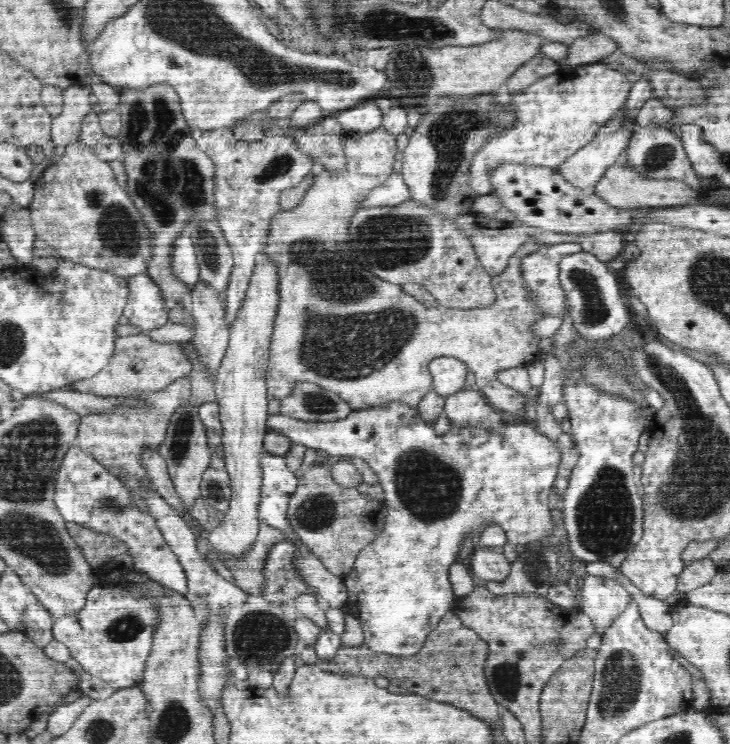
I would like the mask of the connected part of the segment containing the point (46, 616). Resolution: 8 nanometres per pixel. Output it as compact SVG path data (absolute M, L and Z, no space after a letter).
M31 601L22 614L23 634L38 647L46 647L53 640L52 616L40 603Z

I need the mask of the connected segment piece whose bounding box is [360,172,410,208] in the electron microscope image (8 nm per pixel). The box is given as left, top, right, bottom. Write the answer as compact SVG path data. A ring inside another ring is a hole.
M393 172L382 186L372 190L360 208L396 206L405 200L410 200L410 189L404 183L404 177L399 172Z

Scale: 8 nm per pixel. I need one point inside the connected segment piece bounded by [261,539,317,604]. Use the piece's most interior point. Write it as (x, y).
(280, 584)

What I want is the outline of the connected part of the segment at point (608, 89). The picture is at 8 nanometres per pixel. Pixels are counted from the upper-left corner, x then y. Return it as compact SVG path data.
M596 62L560 68L554 76L540 78L527 90L512 94L510 102L516 102L520 122L516 122L516 128L501 133L496 142L488 141L488 150L480 150L480 158L472 162L472 186L476 186L476 193L490 193L488 178L501 165L522 164L558 170L566 159L590 144L610 118L623 113L630 90L632 84L626 75Z

